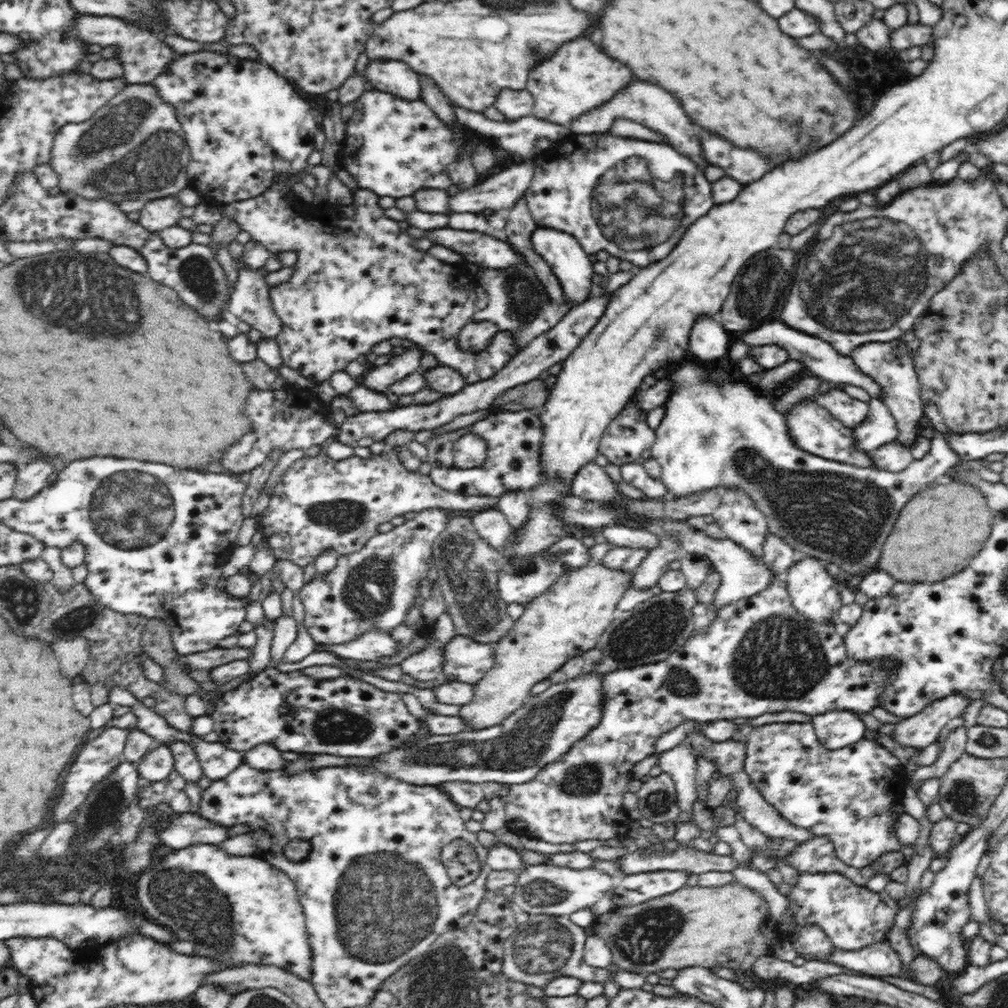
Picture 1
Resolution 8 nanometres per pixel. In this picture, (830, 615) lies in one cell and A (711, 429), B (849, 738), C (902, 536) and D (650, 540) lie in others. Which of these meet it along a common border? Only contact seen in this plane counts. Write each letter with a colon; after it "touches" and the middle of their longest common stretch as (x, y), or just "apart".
A: touches (813, 557)
B: apart
C: apart
D: apart

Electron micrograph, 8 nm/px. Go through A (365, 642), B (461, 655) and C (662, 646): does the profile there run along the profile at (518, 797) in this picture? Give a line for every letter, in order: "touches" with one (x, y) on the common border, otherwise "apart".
A: apart
B: apart
C: touches (654, 661)

